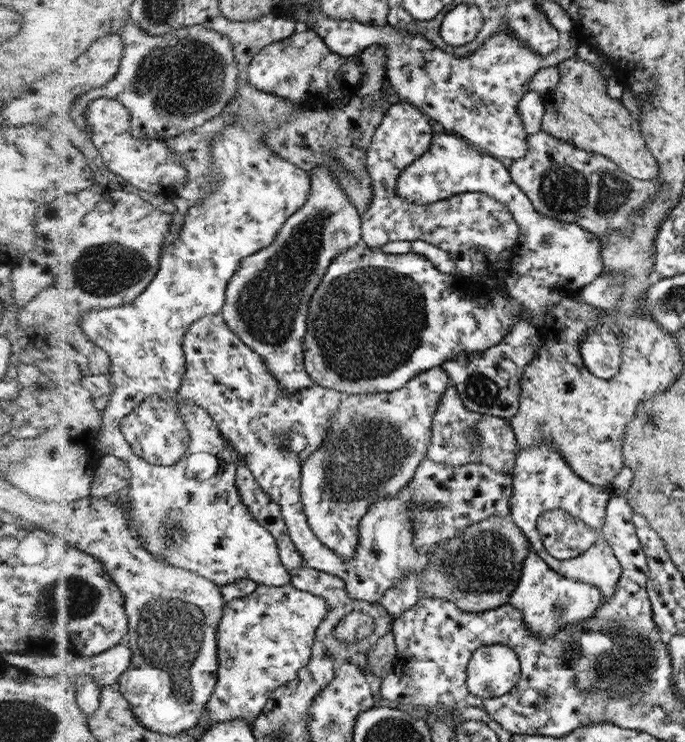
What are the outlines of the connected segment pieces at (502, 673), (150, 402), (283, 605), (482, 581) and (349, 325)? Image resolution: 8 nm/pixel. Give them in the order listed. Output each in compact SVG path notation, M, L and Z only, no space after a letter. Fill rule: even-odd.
M491 644L473 652L467 685L474 696L497 697L516 687L520 674L517 651L511 646Z
M160 397L148 398L137 411L126 416L122 430L130 445L134 446L134 453L160 466L174 466L182 462L186 458L186 448L190 449L192 442L191 434L176 404Z
M293 584L262 585L254 594L226 605L225 618L222 619L220 628L221 671L217 691L207 708L211 726L239 718L254 723L265 710L274 692L298 678L303 667L312 658L314 632L328 612L326 606L323 598L298 589Z
M492 516L463 528L456 536L442 540L429 548L431 561L420 577L424 598L444 599L453 602L464 612L479 613L509 602L521 581L530 546L523 529L511 517Z
M364 244L356 245L354 247L350 247L348 251L341 252L340 255L338 255L336 258L334 258L332 264L330 264L330 267L328 268L328 271L326 271L326 274L324 278L320 282L320 286L318 286L314 296L310 298L310 301L312 302L310 304L310 314L308 318L309 322L309 332L306 336L306 369L309 372L309 376L313 380L313 385L320 385L324 388L329 388L338 392L341 392L343 395L352 395L352 394L358 394L358 395L366 395L370 393L379 393L379 392L392 392L397 391L398 389L402 389L407 383L409 383L410 380L412 380L417 375L420 375L422 372L426 372L432 368L436 368L438 366L441 366L446 362L447 360L450 360L460 354L462 352L464 353L475 353L475 352L482 352L488 350L488 348L492 348L498 344L502 343L502 340L505 339L506 334L510 332L510 328L513 327L514 324L514 316L523 317L525 320L529 320L529 317L525 316L525 309L523 309L520 304L516 303L516 300L512 299L509 295L508 298L505 298L500 293L500 290L498 288L494 287L488 287L484 282L478 281L477 279L474 279L472 277L467 278L463 277L462 275L458 274L446 274L445 272L440 272L438 268L436 268L432 262L430 262L424 255L422 254L386 254L385 252L382 252L379 249L376 250L370 250L370 248L366 247Z

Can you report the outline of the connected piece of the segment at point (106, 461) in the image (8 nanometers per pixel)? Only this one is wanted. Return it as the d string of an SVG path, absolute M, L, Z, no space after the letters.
M106 455L96 471L95 483L92 487L93 495L105 497L129 488L132 477L132 469L123 458Z

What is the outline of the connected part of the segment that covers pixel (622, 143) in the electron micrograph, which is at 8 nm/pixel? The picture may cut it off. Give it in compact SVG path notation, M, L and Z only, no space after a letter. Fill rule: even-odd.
M578 56L570 57L557 66L559 83L546 100L546 116L541 128L553 133L558 140L576 144L586 152L608 156L630 176L638 180L652 180L660 175L657 159L645 144L640 121L620 100L608 98L606 80L594 68L596 64L582 61Z

